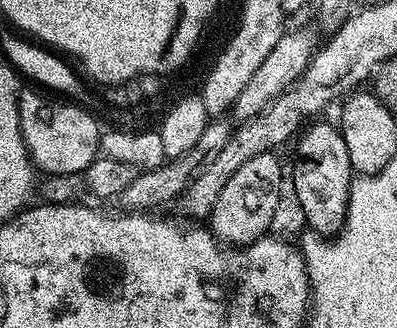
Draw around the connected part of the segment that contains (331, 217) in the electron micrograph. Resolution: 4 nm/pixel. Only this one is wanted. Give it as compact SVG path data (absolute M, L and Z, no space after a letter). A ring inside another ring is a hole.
M314 124L301 129L297 137L298 161L294 164L294 196L298 199L298 208L306 219L305 227L312 232L318 232L327 238L338 235L338 231L344 226L348 214L348 202L350 201L350 186L356 173L350 166L348 158L348 146L342 137L341 127L330 124Z

